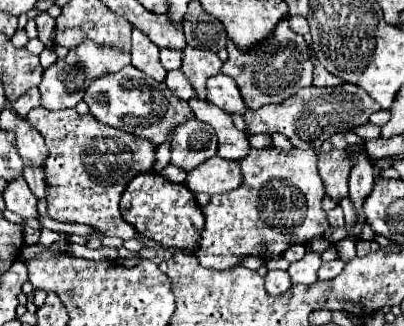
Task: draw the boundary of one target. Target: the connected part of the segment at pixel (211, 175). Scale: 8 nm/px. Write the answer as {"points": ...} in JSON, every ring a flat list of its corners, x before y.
{"points":[[214,155,206,159,206,163,198,165,198,169,188,171,184,185,192,193,216,195,216,193,234,191,234,187,238,187,240,181,242,181,242,175,238,171,238,163,230,159,222,159,220,155]]}

